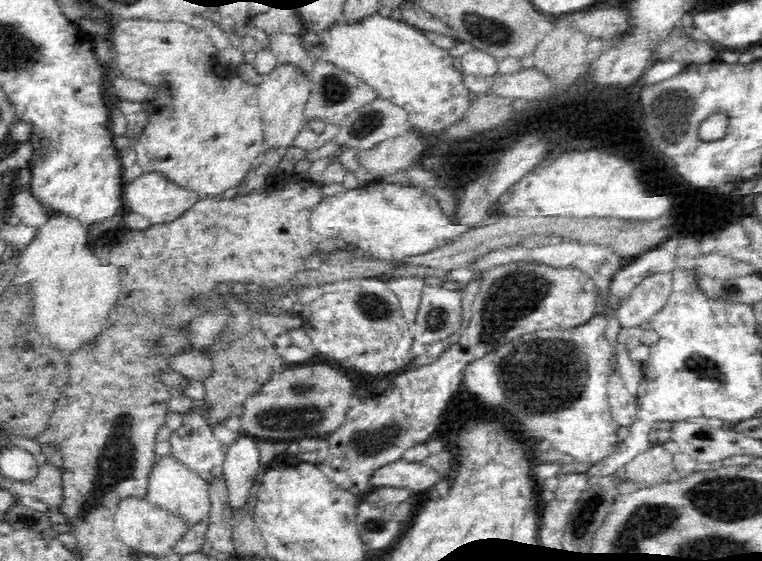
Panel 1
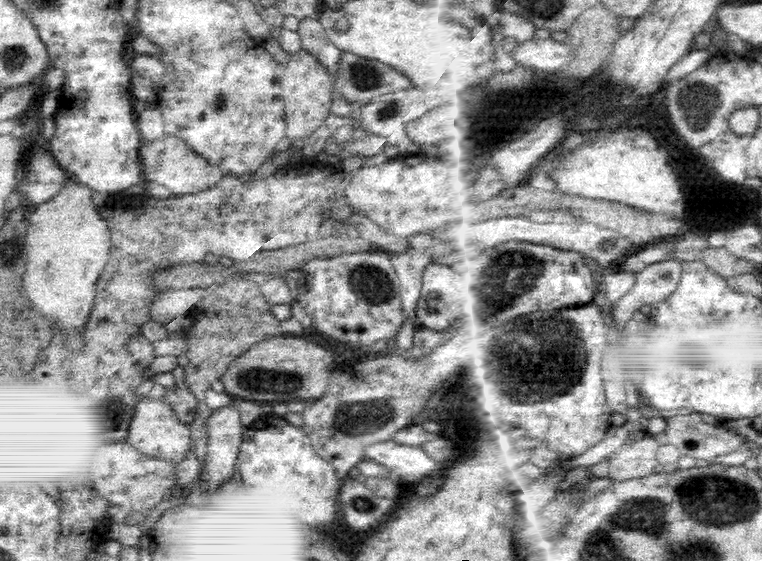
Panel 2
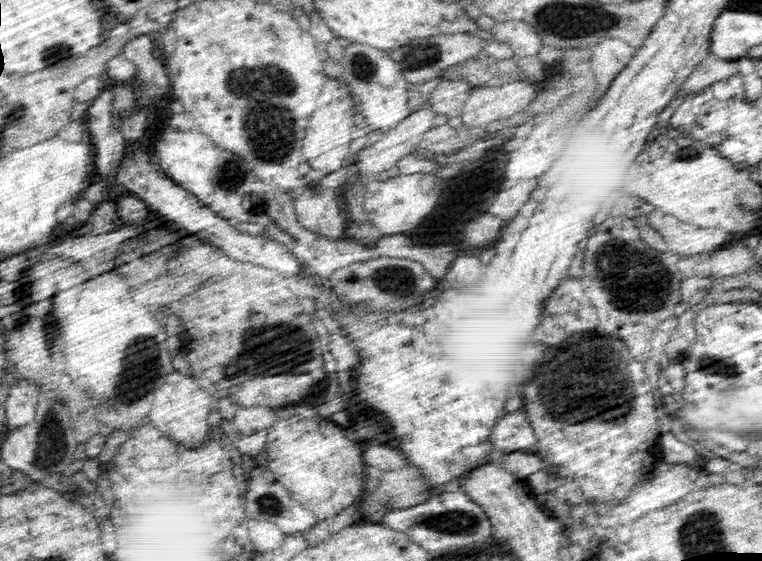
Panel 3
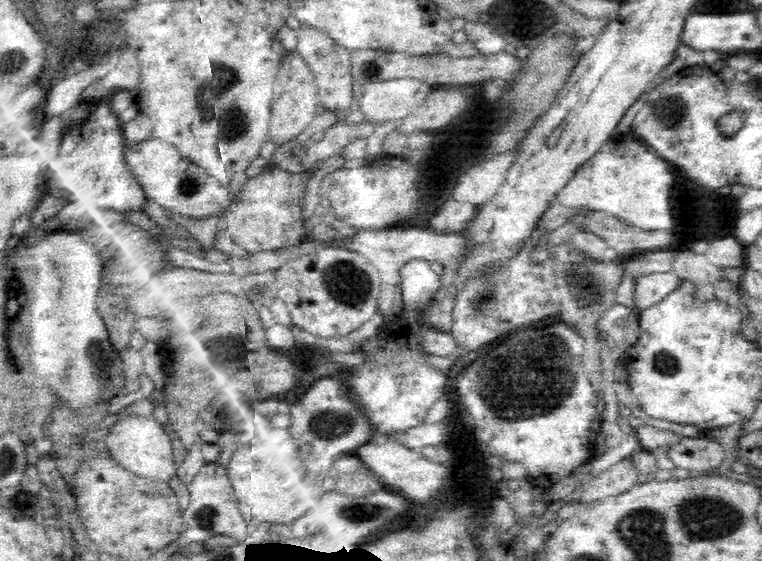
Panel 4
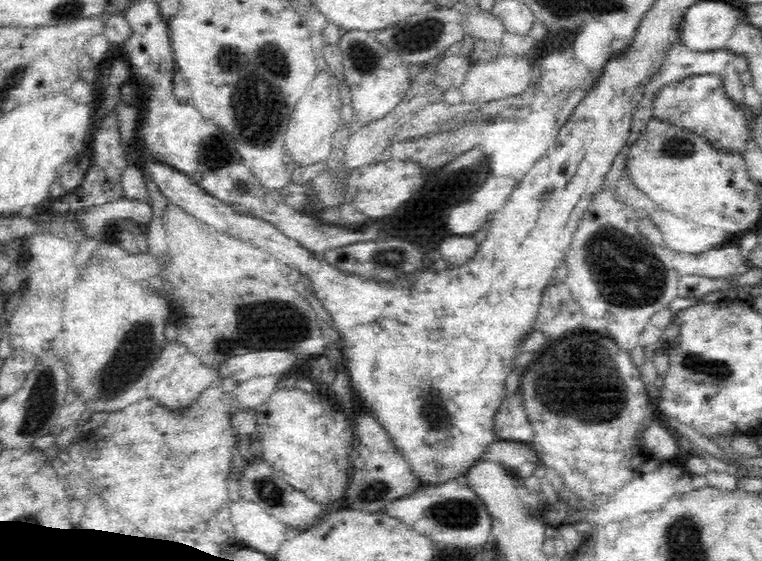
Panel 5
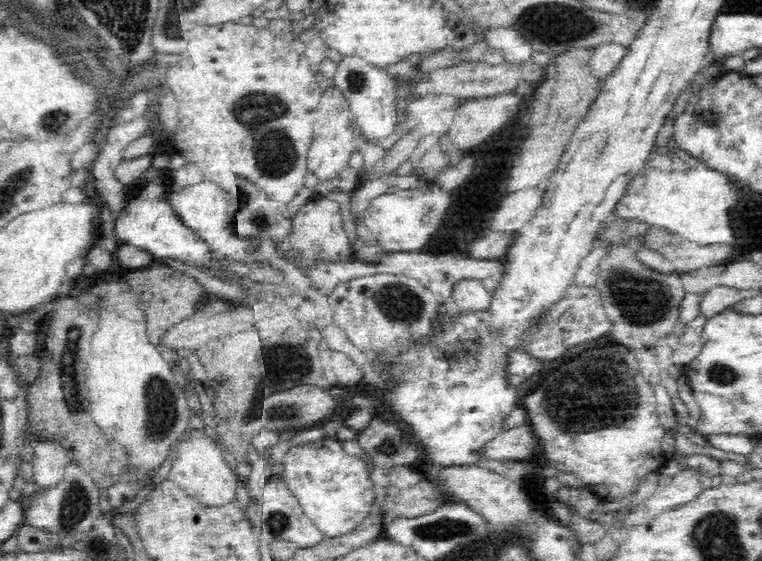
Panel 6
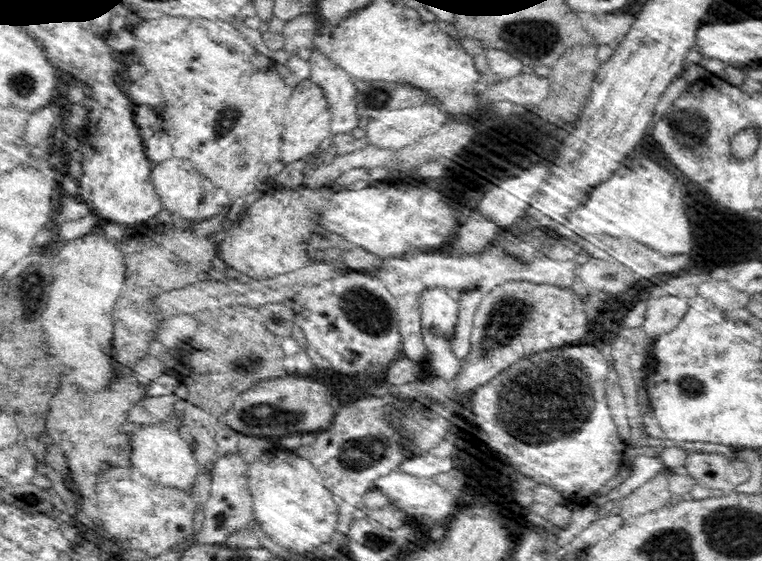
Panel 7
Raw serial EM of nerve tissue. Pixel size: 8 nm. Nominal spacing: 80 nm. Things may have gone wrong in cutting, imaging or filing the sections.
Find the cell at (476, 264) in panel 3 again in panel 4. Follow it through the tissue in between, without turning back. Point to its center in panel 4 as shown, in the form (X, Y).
(419, 283)

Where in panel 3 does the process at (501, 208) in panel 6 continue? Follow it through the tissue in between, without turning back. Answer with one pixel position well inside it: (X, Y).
(507, 204)

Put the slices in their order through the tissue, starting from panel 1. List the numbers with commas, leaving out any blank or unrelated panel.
1, 2, 7, 4, 6, 3, 5

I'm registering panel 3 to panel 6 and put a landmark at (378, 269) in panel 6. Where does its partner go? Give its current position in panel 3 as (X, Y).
(377, 252)

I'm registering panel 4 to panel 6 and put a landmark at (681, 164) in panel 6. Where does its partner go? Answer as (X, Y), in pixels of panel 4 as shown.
(634, 153)

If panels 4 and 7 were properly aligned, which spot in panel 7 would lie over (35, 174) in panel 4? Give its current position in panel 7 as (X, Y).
(58, 186)

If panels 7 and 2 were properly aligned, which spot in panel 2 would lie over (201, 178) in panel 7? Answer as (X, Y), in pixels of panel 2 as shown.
(194, 156)

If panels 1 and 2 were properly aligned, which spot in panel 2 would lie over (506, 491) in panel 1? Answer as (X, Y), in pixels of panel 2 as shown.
(492, 487)

